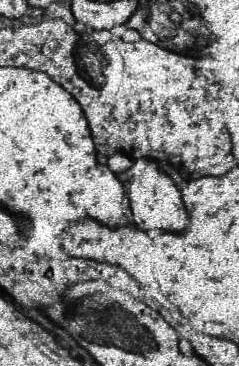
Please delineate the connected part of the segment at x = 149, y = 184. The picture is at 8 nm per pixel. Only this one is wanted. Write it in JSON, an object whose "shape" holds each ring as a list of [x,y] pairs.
{"shape":[[[150,161],[147,171],[133,179],[131,189],[129,189],[129,199],[131,199],[133,219],[139,229],[143,231],[157,229],[157,231],[167,231],[167,233],[177,233],[177,235],[189,229],[189,215],[187,215],[181,191],[173,183],[173,177],[161,171],[156,161]]]}

